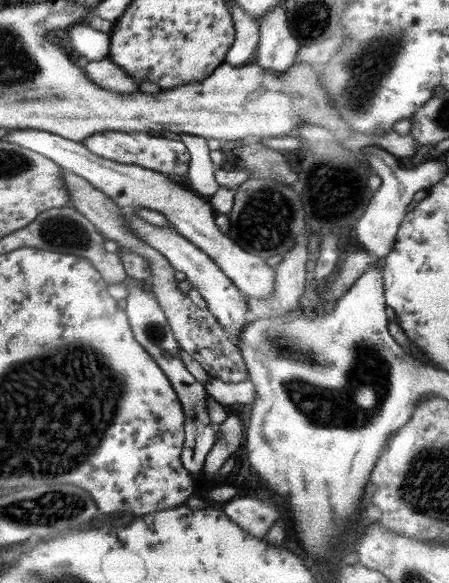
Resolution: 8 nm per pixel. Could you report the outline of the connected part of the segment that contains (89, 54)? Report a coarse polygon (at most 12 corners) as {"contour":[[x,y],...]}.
{"contour":[[87,22],[67,27],[74,54],[88,61],[108,57],[110,34]]}

